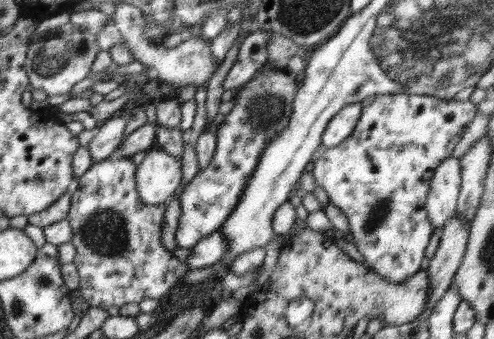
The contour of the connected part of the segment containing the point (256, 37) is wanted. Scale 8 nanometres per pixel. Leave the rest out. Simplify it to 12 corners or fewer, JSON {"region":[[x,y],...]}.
{"region":[[270,32],[244,37],[224,91],[249,82],[268,63]]}

